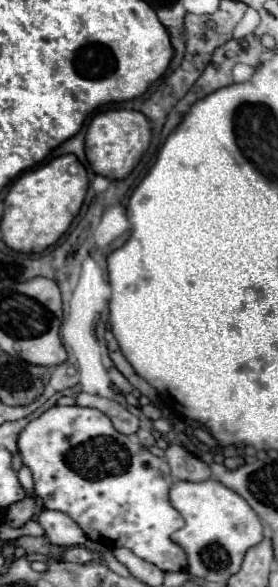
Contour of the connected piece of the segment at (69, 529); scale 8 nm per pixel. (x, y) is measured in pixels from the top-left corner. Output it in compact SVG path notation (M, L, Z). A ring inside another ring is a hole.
M49 509L41 511L39 525L45 529L47 539L55 545L71 547L71 545L83 545L87 541L83 529L69 515L61 511L49 511Z

